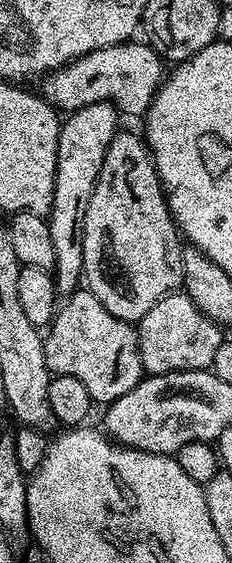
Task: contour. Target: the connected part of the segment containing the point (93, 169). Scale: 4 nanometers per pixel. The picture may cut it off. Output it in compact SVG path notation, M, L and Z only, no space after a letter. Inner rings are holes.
M96 103L64 116L59 133L57 160L55 161L55 193L53 208L47 216L51 229L51 249L55 253L52 277L58 296L68 297L82 286L83 225L87 217L87 205L91 205L91 193L95 193L95 181L99 169L103 169L103 157L107 157L107 145L119 134L119 112L112 103Z

